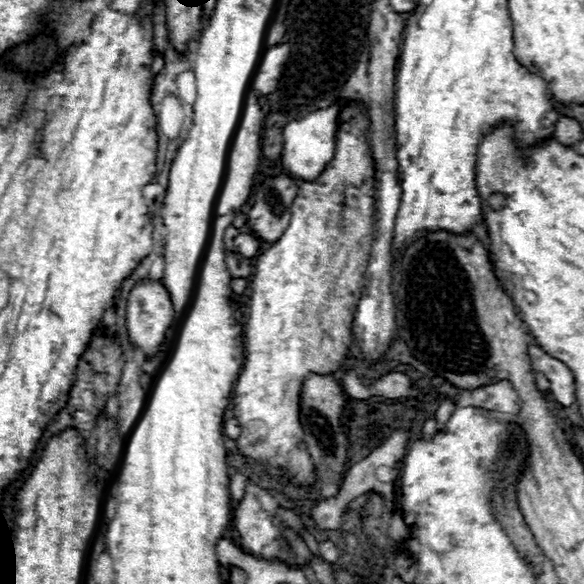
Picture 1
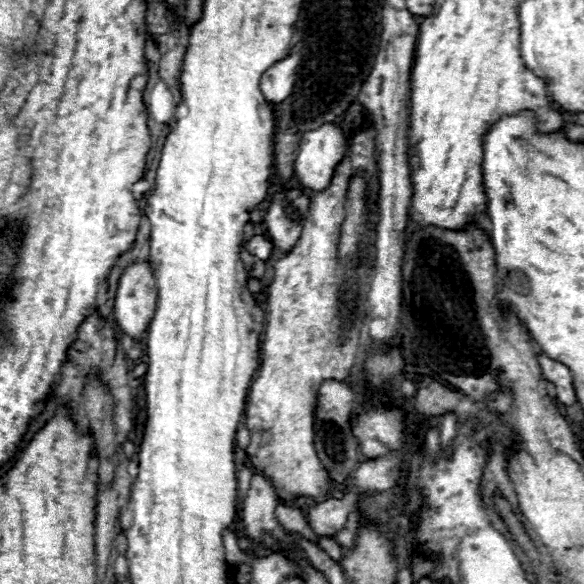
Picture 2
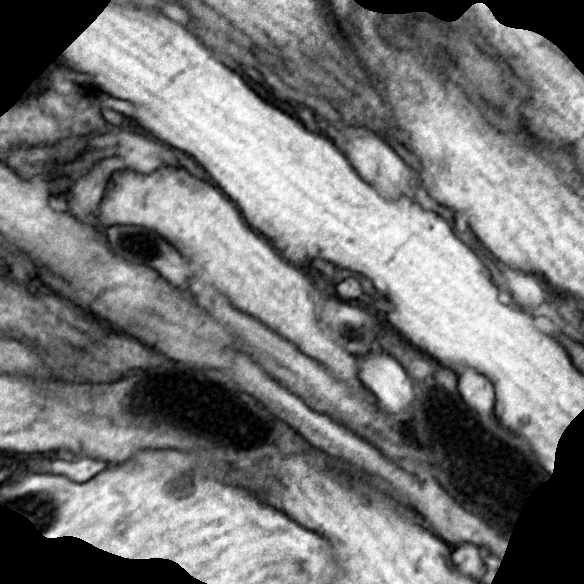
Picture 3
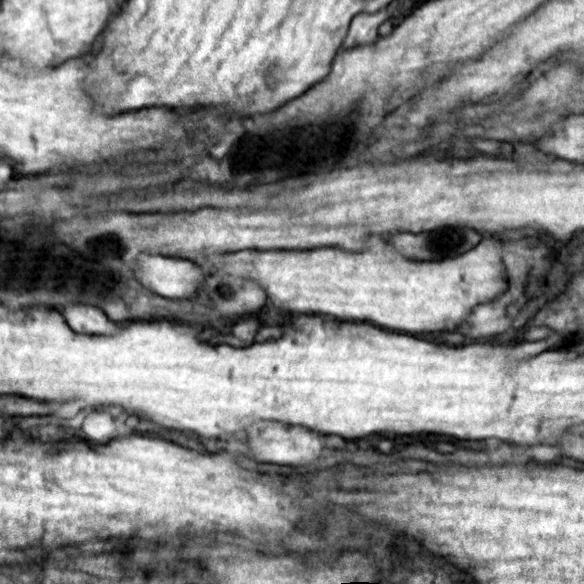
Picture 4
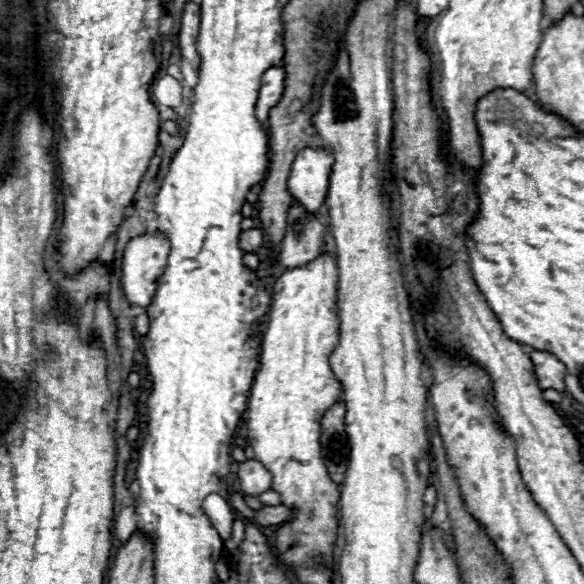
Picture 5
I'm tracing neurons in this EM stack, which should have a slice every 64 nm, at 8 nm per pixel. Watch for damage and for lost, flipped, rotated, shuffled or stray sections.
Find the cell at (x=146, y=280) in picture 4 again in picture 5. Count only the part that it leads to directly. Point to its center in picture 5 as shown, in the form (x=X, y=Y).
(x=309, y=180)

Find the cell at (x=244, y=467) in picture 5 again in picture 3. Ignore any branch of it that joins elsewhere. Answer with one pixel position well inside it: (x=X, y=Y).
(x=143, y=156)

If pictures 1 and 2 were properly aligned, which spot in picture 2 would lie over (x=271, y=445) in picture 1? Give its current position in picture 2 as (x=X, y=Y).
(x=280, y=448)

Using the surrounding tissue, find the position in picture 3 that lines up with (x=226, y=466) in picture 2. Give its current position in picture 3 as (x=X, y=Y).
(x=181, y=142)

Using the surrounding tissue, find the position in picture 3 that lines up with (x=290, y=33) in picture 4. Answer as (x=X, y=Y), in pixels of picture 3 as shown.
(x=144, y=505)

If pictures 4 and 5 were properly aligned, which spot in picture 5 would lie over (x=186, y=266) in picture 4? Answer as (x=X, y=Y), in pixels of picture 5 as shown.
(x=322, y=187)

